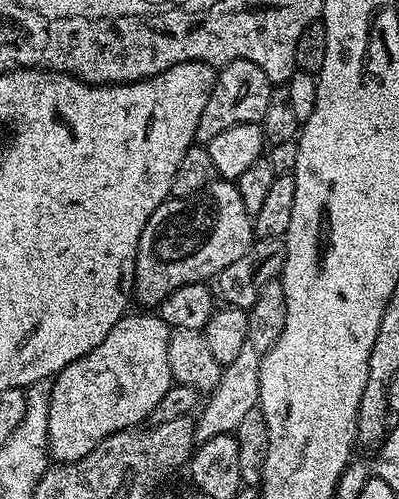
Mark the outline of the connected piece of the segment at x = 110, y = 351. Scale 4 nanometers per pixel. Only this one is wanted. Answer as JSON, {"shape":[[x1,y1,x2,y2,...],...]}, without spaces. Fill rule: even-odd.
{"shape":[[127,312,112,332,92,352,68,364,53,379,48,408,49,453,59,463,75,462,96,448,110,434,146,422,172,385,168,368,171,328,161,313]]}

